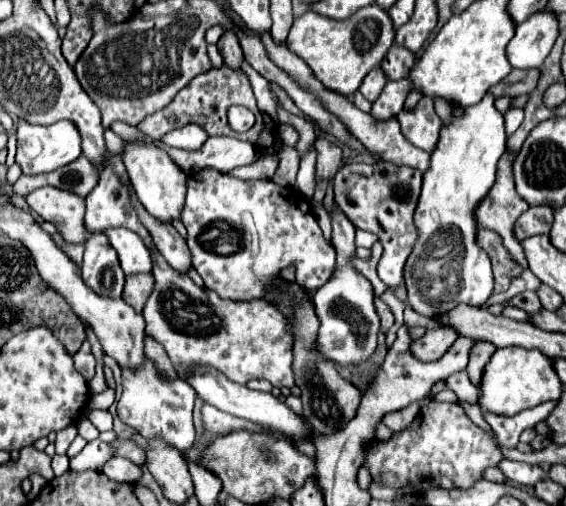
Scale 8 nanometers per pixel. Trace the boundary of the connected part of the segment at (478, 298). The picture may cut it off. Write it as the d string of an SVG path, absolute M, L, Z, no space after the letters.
M485 93L483 101L471 109L453 105L461 115L453 115L449 125L441 125L439 141L431 153L429 169L423 173L423 191L415 211L419 241L407 259L403 279L407 283L407 305L425 317L451 311L459 303L483 305L493 293L491 261L475 243L473 211L495 181L497 161L507 149L505 119L495 109L495 97Z

